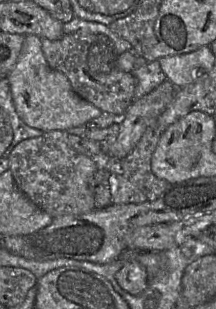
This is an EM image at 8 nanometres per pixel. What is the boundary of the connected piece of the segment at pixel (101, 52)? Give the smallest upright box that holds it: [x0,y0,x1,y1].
[41,31,137,119]

